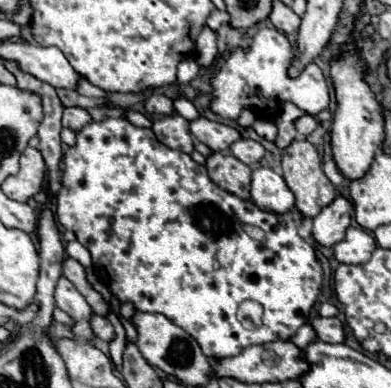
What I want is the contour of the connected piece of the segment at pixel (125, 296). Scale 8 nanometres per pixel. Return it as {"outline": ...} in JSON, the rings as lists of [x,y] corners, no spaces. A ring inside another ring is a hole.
{"outline":[[[108,117],[102,121],[92,121],[88,125],[84,125],[78,131],[76,137],[76,145],[68,147],[68,151],[64,153],[64,177],[62,177],[62,189],[58,191],[58,199],[56,199],[56,215],[58,221],[66,227],[72,229],[76,233],[76,239],[92,253],[92,261],[94,267],[98,269],[98,275],[102,279],[104,285],[108,285],[108,289],[124,303],[124,301],[132,301],[134,307],[138,311],[152,311],[152,313],[162,313],[166,315],[172,323],[176,323],[178,327],[182,327],[184,331],[188,331],[198,345],[202,347],[204,355],[208,359],[218,359],[218,357],[234,357],[238,353],[242,353],[246,347],[250,345],[258,345],[258,343],[270,343],[270,341],[278,341],[278,339],[288,339],[292,337],[304,323],[306,317],[312,309],[312,305],[316,303],[316,297],[320,293],[320,283],[322,283],[322,267],[320,261],[316,259],[314,247],[310,243],[306,243],[298,233],[298,225],[302,223],[302,215],[294,209],[282,215],[274,215],[274,213],[266,213],[262,209],[258,209],[252,201],[240,199],[234,193],[228,193],[224,189],[220,189],[206,173],[204,165],[198,165],[196,161],[190,159],[190,155],[168,149],[164,143],[160,143],[156,139],[156,135],[152,133],[152,129],[144,129],[144,127],[134,127],[130,121],[118,117]],[[246,225],[256,225],[266,233],[266,241],[260,243],[256,239],[252,239],[246,233]],[[252,299],[263,307],[262,323],[256,327],[245,328],[238,319],[239,305]]]}

